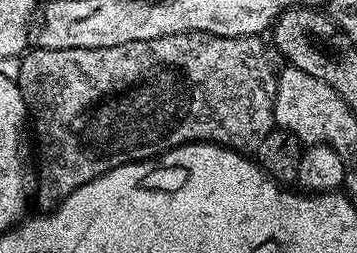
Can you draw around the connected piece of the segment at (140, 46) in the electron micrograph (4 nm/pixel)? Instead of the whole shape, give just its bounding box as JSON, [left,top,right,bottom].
[16,33,275,211]

